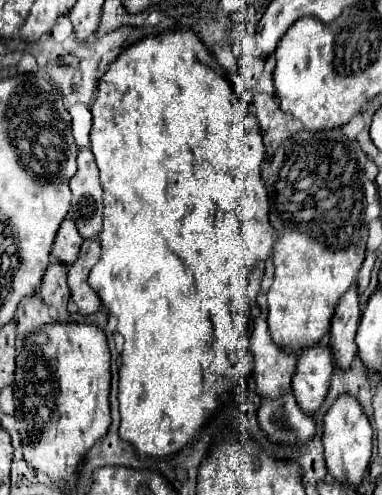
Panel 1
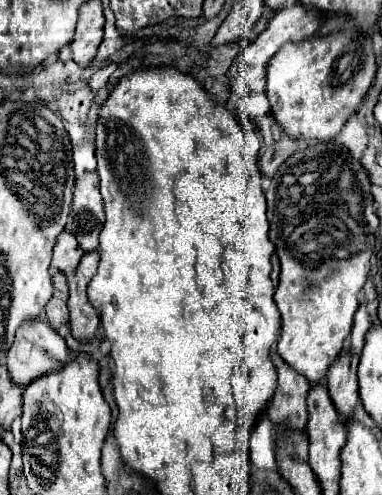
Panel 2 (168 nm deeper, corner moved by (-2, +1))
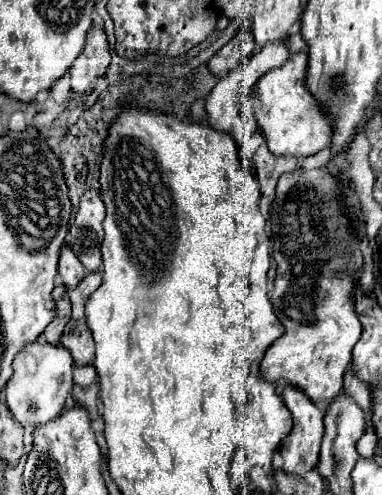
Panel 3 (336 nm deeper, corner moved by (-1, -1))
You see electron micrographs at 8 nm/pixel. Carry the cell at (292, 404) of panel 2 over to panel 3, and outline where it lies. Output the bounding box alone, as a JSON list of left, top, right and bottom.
[281,388,323,476]

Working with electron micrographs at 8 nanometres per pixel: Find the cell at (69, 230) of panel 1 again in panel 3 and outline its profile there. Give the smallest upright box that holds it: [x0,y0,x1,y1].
[57,246,87,290]

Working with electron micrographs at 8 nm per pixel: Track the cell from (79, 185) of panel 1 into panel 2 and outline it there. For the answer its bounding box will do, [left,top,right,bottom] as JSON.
[70,172,104,252]

